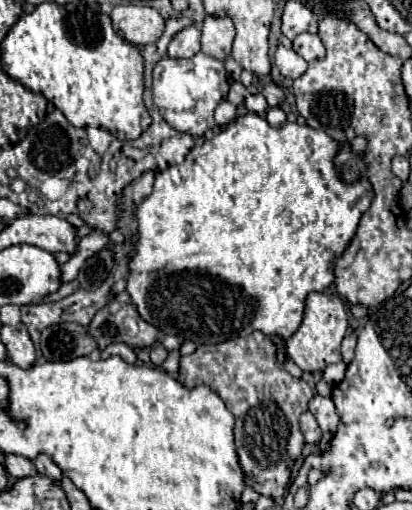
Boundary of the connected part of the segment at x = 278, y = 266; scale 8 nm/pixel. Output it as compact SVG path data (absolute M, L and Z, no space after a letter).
M246 113L238 119L234 119L228 125L222 125L212 139L204 141L202 145L196 145L190 149L186 159L180 165L172 165L166 171L156 173L154 189L152 195L146 197L138 209L138 245L136 245L136 255L130 261L130 275L126 277L126 291L130 293L132 301L138 307L140 317L164 331L166 335L180 335L184 339L194 341L196 345L206 345L206 343L222 343L228 339L236 337L248 337L252 331L262 331L266 335L278 335L282 339L288 339L302 323L304 315L304 301L308 293L312 291L324 291L330 283L334 283L334 257L340 257L346 251L346 245L352 241L358 221L362 219L362 213L370 207L374 199L374 189L366 179L366 173L362 173L356 181L348 183L340 177L334 157L344 149L350 147L352 153L364 155L366 153L366 137L354 137L352 141L340 143L334 141L330 135L312 129L308 125L298 125L286 121L282 127L272 127L266 123L264 117L256 113Z

